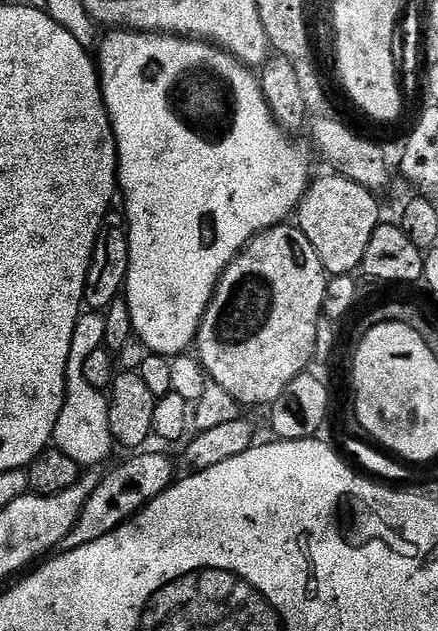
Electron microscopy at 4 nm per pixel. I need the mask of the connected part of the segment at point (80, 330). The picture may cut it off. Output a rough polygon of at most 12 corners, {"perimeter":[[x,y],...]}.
{"perimeter":[[105,317],[75,325],[52,446],[82,469],[115,450],[106,392],[83,377]]}

